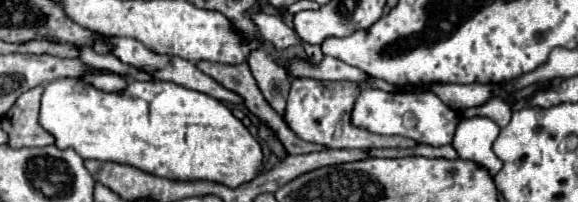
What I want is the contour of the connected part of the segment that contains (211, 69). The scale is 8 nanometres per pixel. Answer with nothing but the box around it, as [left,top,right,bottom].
[196,62,322,154]

